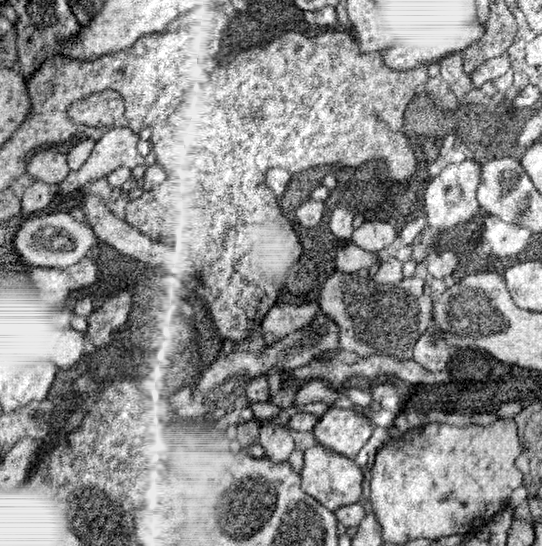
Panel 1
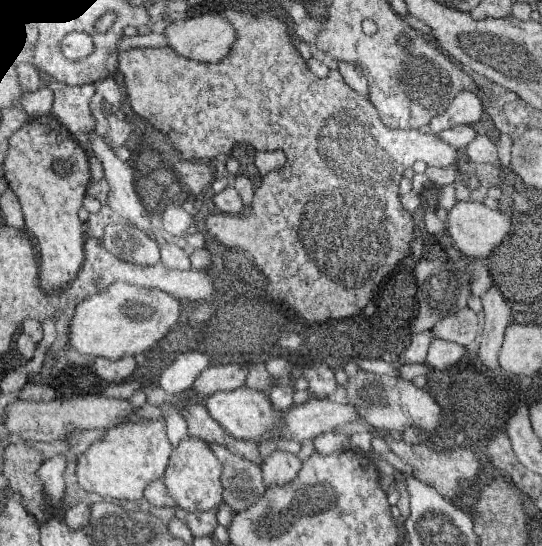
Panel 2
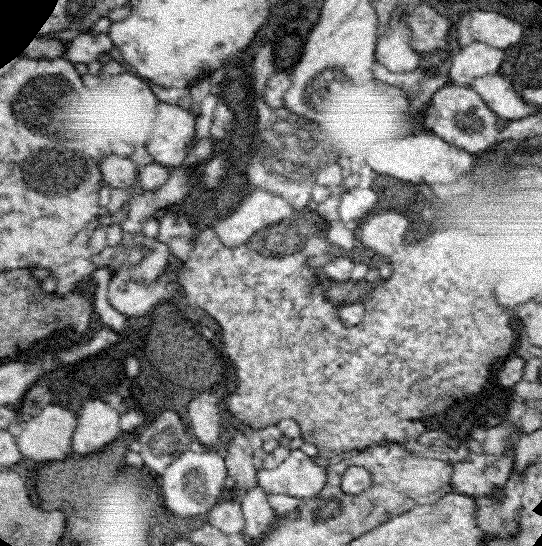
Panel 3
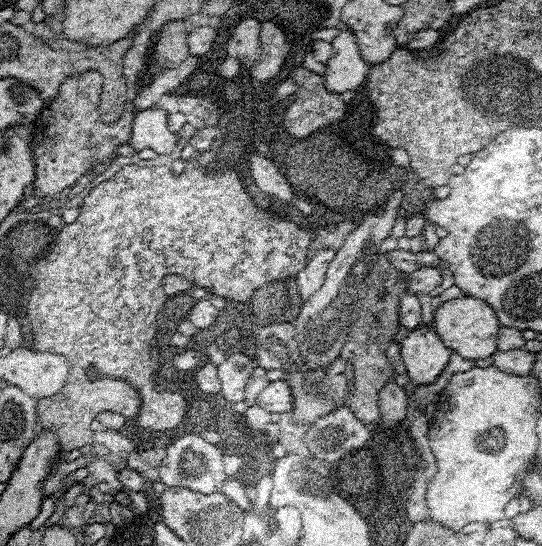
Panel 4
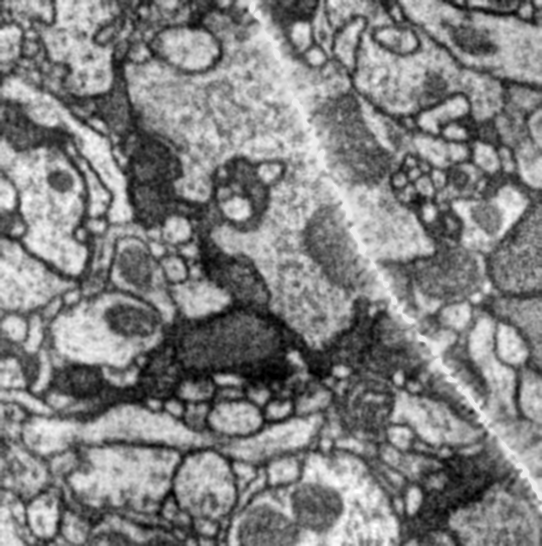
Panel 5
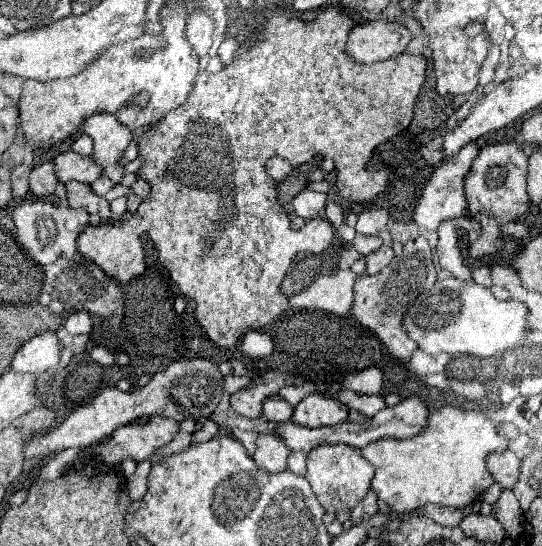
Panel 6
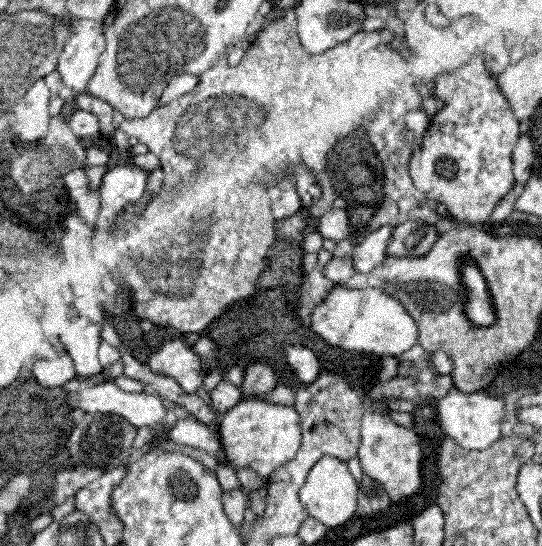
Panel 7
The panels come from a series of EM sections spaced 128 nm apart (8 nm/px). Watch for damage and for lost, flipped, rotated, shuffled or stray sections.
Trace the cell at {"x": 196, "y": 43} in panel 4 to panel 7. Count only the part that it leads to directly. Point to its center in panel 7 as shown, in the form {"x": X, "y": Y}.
{"x": 83, "y": 125}

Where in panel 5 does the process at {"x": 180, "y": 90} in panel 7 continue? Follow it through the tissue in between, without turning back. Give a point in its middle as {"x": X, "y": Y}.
{"x": 346, "y": 41}

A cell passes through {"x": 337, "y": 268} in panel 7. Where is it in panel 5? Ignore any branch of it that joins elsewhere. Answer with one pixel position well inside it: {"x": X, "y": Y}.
{"x": 175, "y": 266}

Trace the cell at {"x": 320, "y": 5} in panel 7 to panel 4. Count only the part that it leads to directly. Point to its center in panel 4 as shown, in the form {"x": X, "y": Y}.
{"x": 22, "y": 501}

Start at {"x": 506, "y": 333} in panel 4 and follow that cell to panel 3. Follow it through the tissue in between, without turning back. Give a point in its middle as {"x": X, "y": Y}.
{"x": 112, "y": 68}

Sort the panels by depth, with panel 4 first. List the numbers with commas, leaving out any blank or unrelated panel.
4, 1, 3, 6, 5, 2, 7

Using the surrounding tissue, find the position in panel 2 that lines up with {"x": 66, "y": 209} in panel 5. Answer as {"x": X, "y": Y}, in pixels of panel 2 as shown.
{"x": 61, "y": 201}

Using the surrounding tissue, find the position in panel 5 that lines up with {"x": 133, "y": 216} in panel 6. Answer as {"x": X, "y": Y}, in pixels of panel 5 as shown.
{"x": 403, "y": 208}

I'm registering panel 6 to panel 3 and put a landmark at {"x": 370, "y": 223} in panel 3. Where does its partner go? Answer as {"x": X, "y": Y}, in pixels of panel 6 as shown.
{"x": 365, "y": 203}

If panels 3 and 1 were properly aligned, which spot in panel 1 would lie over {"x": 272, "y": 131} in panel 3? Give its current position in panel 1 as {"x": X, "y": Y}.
{"x": 391, "y": 343}

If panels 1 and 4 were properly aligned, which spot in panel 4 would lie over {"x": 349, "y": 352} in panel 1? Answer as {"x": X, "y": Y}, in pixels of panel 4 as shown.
{"x": 345, "y": 349}

